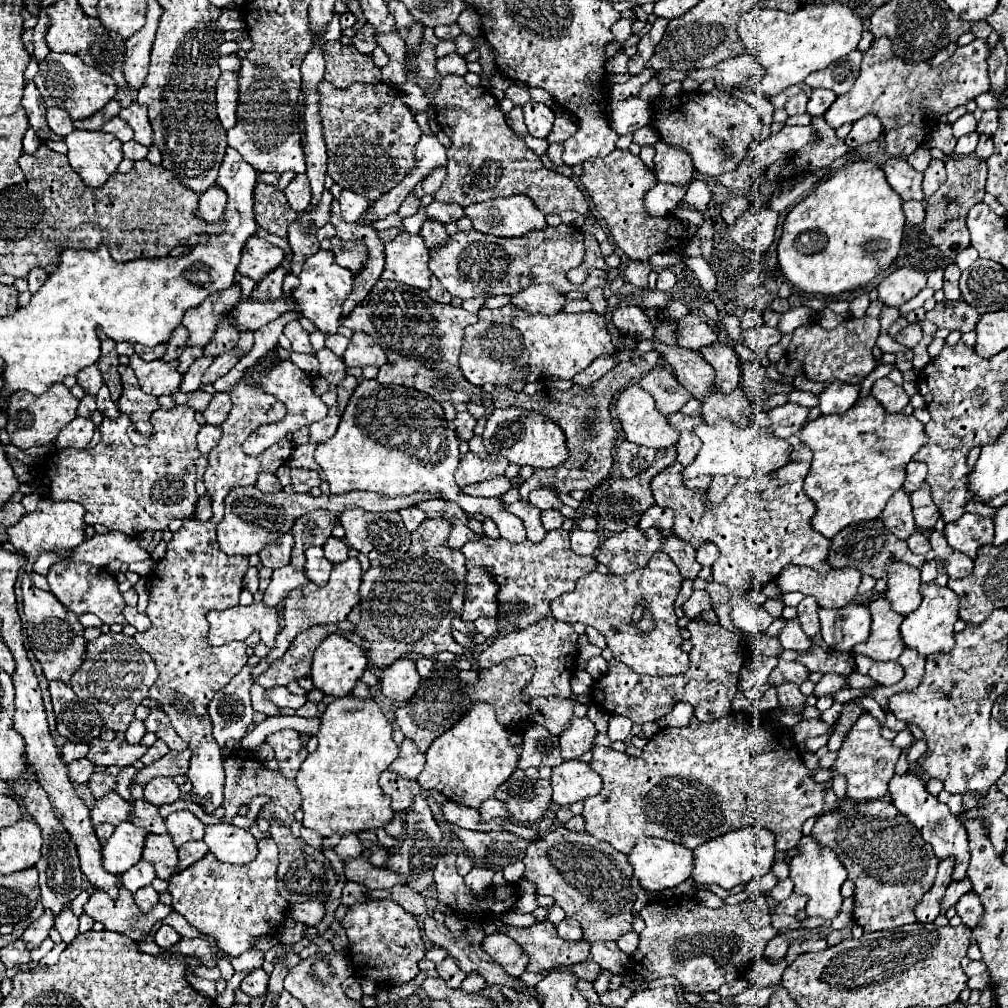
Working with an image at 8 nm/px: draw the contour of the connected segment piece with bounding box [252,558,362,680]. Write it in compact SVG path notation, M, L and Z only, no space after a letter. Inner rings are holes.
M348 558L346 562L336 564L332 568L332 574L330 574L330 580L328 580L326 586L316 586L316 584L310 582L304 588L296 588L294 592L290 592L290 596L284 600L284 628L276 636L276 646L268 652L266 658L260 658L260 662L252 668L252 678L256 680L258 674L266 672L266 668L270 668L272 662L282 658L288 652L292 640L300 632L312 628L314 624L336 624L336 622L346 620L346 616L354 608L354 604L360 602L360 596L358 596L360 578L362 578L360 562L356 558Z

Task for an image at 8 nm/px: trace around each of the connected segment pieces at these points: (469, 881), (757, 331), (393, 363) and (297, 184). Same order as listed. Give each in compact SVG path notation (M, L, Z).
M474 866L466 876L464 876L464 884L476 892L476 894L482 894L490 888L492 884L492 876L494 872L490 868L484 868L484 866Z
M766 324L756 326L756 328L744 332L744 342L746 342L746 346L758 356L760 362L766 360L768 348L770 348L772 344L778 344L780 338L782 338L780 330L778 330L778 328L770 328L770 326L766 326Z
M378 280L370 294L346 318L342 318L342 326L370 334L384 348L388 362L378 368L376 380L380 384L402 384L426 392L438 402L450 404L472 401L483 404L482 389L464 380L458 366L464 330L468 324L476 322L478 316L460 306L434 302L424 290L384 280Z
M298 174L298 176L286 186L284 194L286 194L286 198L288 198L288 204L290 204L296 212L308 210L312 194L310 194L310 182L308 182L308 178L306 178L304 174Z

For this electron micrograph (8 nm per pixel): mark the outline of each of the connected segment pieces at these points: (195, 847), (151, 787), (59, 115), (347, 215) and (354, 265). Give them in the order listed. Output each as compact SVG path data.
M192 840L192 842L182 844L182 846L178 848L178 860L180 860L178 870L184 870L184 868L192 866L192 864L198 862L206 852L208 852L208 848L206 848L204 840L198 840L198 842Z
M154 778L144 786L144 798L154 806L162 806L176 802L180 798L180 792L172 778Z
M48 108L46 112L46 122L48 122L48 128L56 134L56 136L68 136L74 128L72 128L72 120L70 116L66 114L66 110L62 108Z
M344 190L340 194L340 208L342 208L342 218L346 222L358 222L358 218L362 216L362 212L370 206L370 202L364 196L358 196L350 190Z
M332 238L332 248L330 252L336 254L336 262L344 268L348 268L352 274L358 274L360 268L364 266L368 254L366 254L366 248L362 242L356 242L356 240L340 240L340 238Z

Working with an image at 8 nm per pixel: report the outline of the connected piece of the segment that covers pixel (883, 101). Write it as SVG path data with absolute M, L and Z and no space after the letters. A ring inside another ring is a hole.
M886 36L874 38L872 46L864 54L862 72L854 88L848 94L838 96L824 118L832 128L840 128L846 122L856 122L866 112L872 112L884 126L884 150L890 156L906 158L925 141L928 123L933 120L933 125L937 125L940 116L950 114L954 108L990 90L986 68L988 54L988 40L976 38L968 46L960 46L946 62L934 68L930 62L908 64L894 56L892 44Z

